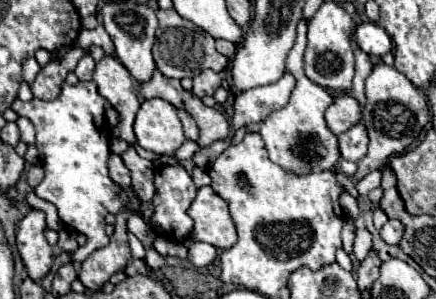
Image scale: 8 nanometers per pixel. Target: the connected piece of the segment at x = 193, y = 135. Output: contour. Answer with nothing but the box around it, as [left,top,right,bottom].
[178,111,198,141]

